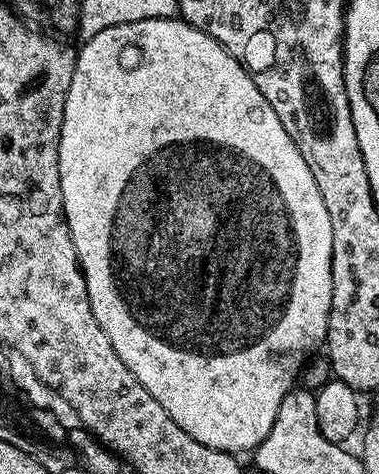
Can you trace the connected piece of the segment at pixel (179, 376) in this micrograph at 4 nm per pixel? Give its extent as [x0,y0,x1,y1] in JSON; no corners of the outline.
[59,17,333,455]

